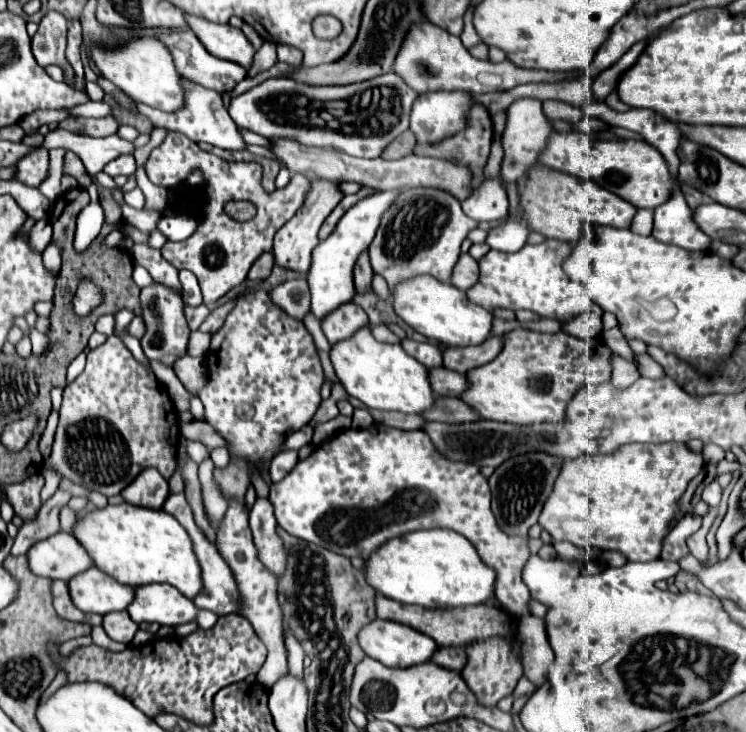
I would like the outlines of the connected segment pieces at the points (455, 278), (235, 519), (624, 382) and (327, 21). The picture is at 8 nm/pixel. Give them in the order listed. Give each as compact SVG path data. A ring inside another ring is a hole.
M460 254L454 270L452 270L452 284L458 290L468 290L478 282L478 262L470 254Z
M230 500L228 512L216 530L216 546L218 546L220 556L228 562L228 566L236 578L236 584L240 586L240 598L244 598L244 602L240 602L238 614L248 618L248 622L252 624L252 628L256 630L256 634L268 648L268 658L266 658L262 670L258 672L258 682L264 684L266 688L270 688L272 684L276 684L280 680L280 676L284 672L288 672L288 658L286 658L288 654L284 650L284 622L282 622L282 612L280 612L280 606L276 600L278 580L272 578L272 574L268 574L268 570L264 570L264 564L260 562L260 558L256 554L256 546L252 542L252 530L248 526L248 510L246 510L244 502Z
M618 354L612 356L612 384L616 388L626 388L626 386L634 384L638 378L640 378L638 368L632 362L624 360Z
M318 16L314 20L314 34L320 40L332 40L342 32L342 24L334 16Z

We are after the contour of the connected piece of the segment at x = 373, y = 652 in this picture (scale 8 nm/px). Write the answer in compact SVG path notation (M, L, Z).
M378 618L372 620L368 626L364 626L364 630L360 630L358 642L366 656L376 658L384 666L392 666L392 668L408 668L408 666L424 664L432 658L432 654L438 648L436 642L432 642L432 638L420 634L418 630L412 630L398 622L388 622L388 620L378 620Z

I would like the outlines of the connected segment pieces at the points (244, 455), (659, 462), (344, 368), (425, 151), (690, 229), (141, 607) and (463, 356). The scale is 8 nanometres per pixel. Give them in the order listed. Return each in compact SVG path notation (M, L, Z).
M258 290L240 296L224 324L212 334L212 344L206 354L206 370L208 382L198 394L204 404L204 420L224 436L230 452L230 464L226 468L214 468L214 478L228 500L242 500L246 490L252 486L252 474L262 476L258 466L268 466L272 456L280 452L288 434L306 426L316 414L322 400L320 388L324 384L322 364L314 340L304 324L276 306L266 290Z
M682 442L666 444L624 444L614 454L580 456L576 460L564 460L564 466L556 478L556 486L544 504L538 524L552 536L554 542L572 542L582 548L616 550L630 562L650 562L660 558L662 542L670 532L670 522L680 520L680 498L686 492L690 480L704 468L702 452L690 450Z
M364 326L364 330L356 330L352 338L332 344L330 360L346 392L368 408L420 414L436 400L428 382L428 370L408 356L400 344L378 342L368 326Z
M478 104L470 112L472 114L468 114L468 128L464 132L458 132L456 136L446 138L440 144L434 144L428 148L422 148L420 144L416 144L414 154L444 158L444 160L460 158L462 164L482 170L490 154L494 133L493 124L484 106Z
M676 188L664 206L656 208L654 214L654 238L680 244L684 250L708 250L710 238L694 224L692 210L688 208L682 192Z
M168 584L138 586L134 594L136 598L128 604L126 612L136 624L158 622L162 626L178 626L196 620L202 630L210 630L218 620L214 612L198 610L192 600Z
M494 336L494 338L490 338L488 342L482 342L480 346L448 348L448 350L444 352L444 358L442 358L444 362L442 362L442 366L466 374L466 372L472 370L472 368L490 362L500 350L502 350L502 340L500 340L500 336Z

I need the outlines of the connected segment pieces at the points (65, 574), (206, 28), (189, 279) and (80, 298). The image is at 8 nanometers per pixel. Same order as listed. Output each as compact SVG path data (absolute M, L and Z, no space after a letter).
M58 532L52 538L36 542L26 552L26 558L32 574L52 580L70 580L92 566L88 552L68 532Z
M186 14L186 22L212 56L242 64L246 70L250 68L254 48L240 28L234 28L230 24L214 24L208 22L206 18L192 14Z
M180 270L180 282L182 282L182 288L184 288L184 302L190 304L190 306L200 306L202 294L200 294L200 286L198 286L196 276L188 270Z
M84 280L84 282L80 284L76 296L74 296L74 310L76 310L76 314L78 314L78 316L86 316L86 314L88 314L92 308L96 308L100 302L102 302L100 290L98 290L92 282Z

